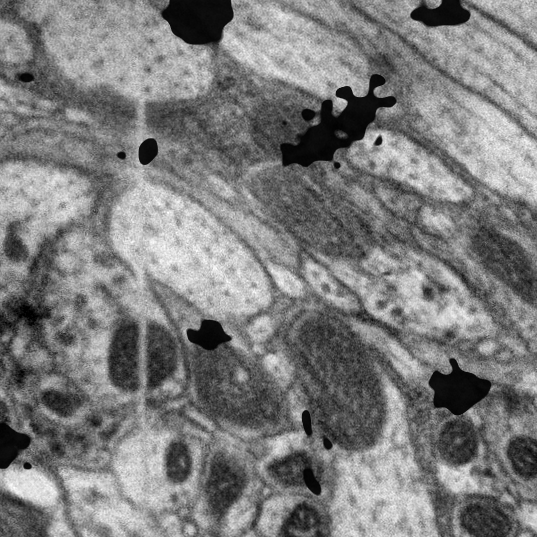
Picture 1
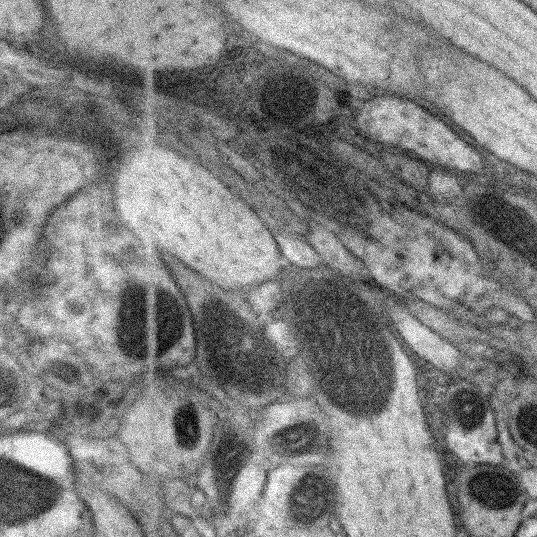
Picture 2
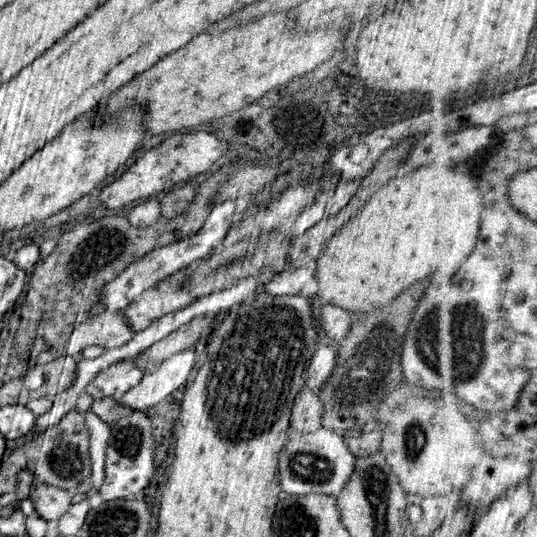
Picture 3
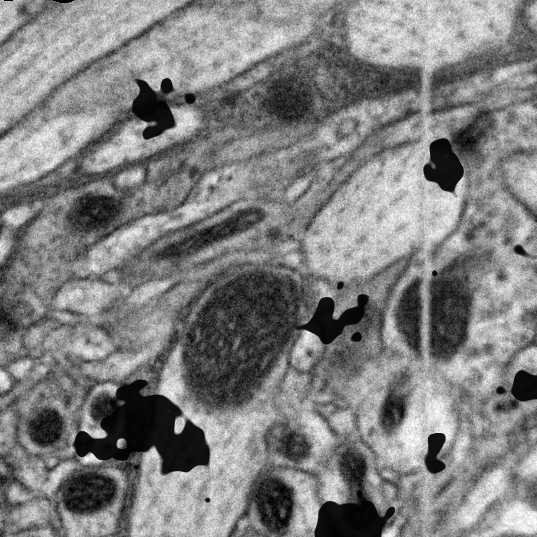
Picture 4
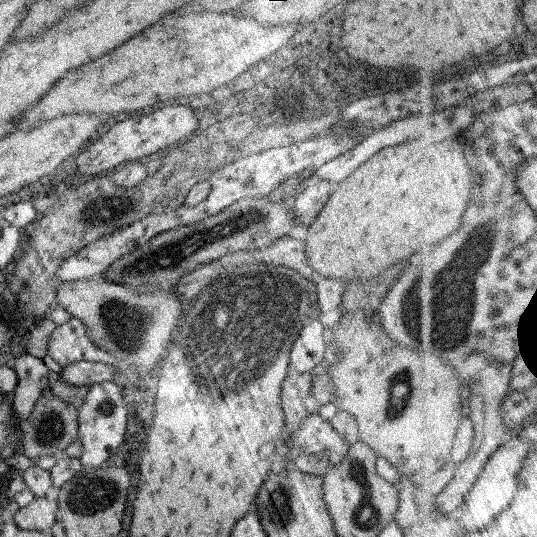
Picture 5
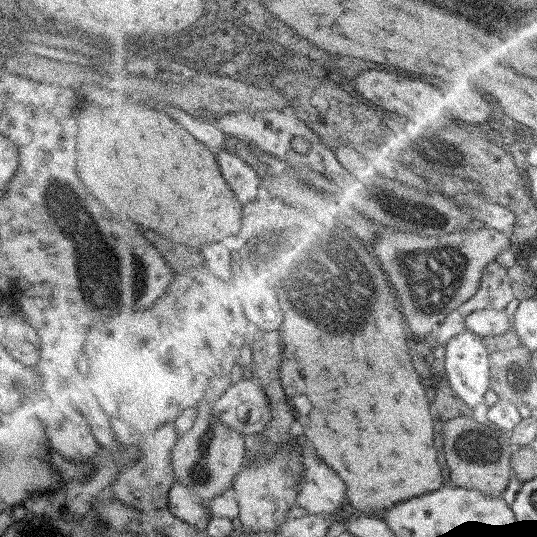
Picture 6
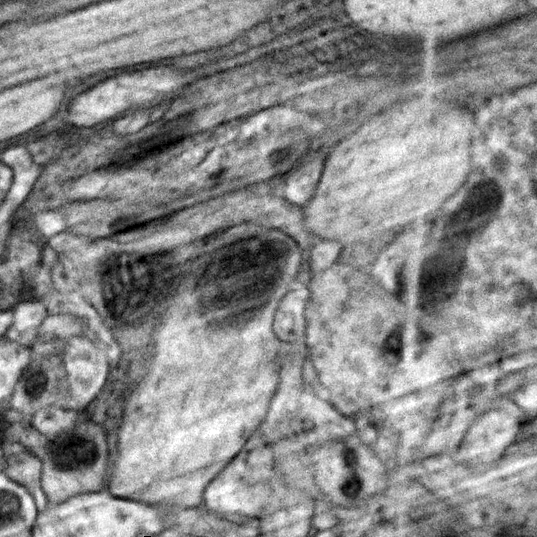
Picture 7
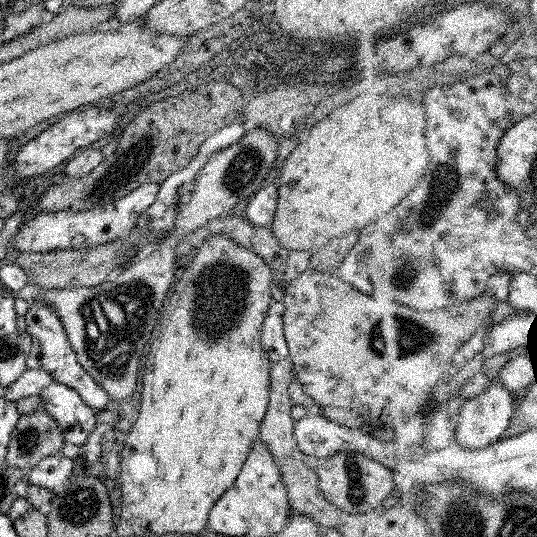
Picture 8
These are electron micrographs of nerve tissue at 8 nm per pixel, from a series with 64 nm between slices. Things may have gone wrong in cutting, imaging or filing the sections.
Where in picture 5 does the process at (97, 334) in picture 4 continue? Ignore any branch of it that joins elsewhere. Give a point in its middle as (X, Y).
(68, 344)

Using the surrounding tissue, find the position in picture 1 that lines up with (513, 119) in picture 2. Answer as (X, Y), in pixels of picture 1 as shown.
(506, 151)

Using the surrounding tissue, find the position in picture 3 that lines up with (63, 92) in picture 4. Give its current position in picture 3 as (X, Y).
(75, 127)

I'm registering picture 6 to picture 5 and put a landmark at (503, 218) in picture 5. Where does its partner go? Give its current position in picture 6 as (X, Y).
(45, 190)

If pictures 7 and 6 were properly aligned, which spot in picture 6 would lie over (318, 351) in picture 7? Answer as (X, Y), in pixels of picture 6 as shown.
(235, 340)

